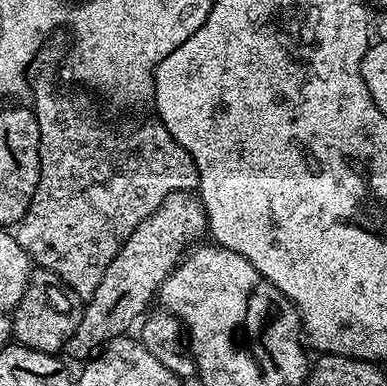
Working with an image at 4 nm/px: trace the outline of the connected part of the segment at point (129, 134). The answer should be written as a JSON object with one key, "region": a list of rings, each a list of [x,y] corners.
{"region":[[[39,73],[30,82],[35,92],[33,112],[39,128],[39,158],[41,171],[37,191],[29,203],[29,211],[17,226],[21,247],[40,269],[51,269],[63,280],[71,292],[87,302],[97,291],[105,267],[113,263],[117,251],[133,235],[133,231],[146,217],[153,215],[171,193],[190,193],[198,190],[199,172],[195,161],[169,135],[162,121],[139,121],[136,125],[106,125],[95,114],[87,97],[66,93],[47,73]]]}

